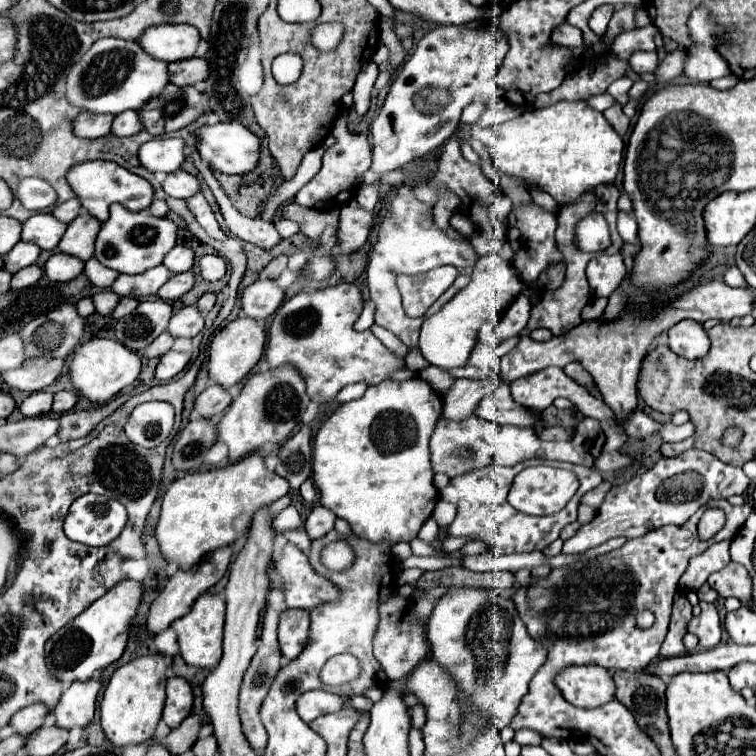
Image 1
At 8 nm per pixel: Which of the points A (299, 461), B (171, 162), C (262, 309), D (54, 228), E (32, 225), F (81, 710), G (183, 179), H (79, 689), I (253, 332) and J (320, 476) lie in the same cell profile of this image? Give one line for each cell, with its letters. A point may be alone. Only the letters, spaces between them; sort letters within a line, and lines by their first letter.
A
B
C
D E
F H
G
I
J

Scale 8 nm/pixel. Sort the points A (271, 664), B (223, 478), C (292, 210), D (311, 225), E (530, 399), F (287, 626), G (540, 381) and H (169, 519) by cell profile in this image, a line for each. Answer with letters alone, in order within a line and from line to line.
A
B H
C D
E G
F

